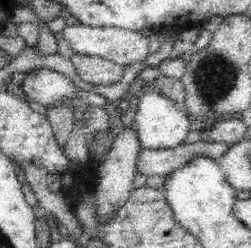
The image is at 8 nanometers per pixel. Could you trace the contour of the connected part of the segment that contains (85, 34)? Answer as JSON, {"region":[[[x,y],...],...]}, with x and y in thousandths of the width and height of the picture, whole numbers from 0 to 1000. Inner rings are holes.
{"region":[[[335,101],[259,105],[247,121],[299,214],[402,230],[490,274],[566,250],[598,214],[594,149],[526,121]]]}

